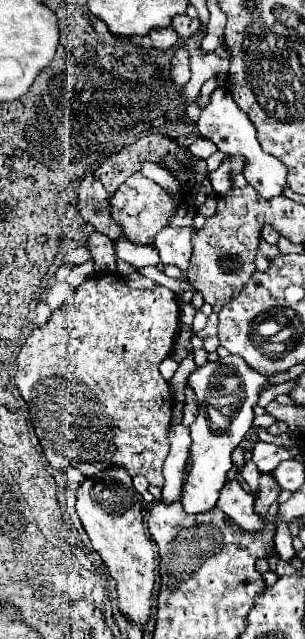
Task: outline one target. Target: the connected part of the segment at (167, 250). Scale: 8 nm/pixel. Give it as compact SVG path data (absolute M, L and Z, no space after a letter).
M165 227L165 229L161 229L155 237L155 247L159 249L161 263L177 265L185 273L189 259L191 259L191 235L193 235L193 227L187 227L187 229Z

